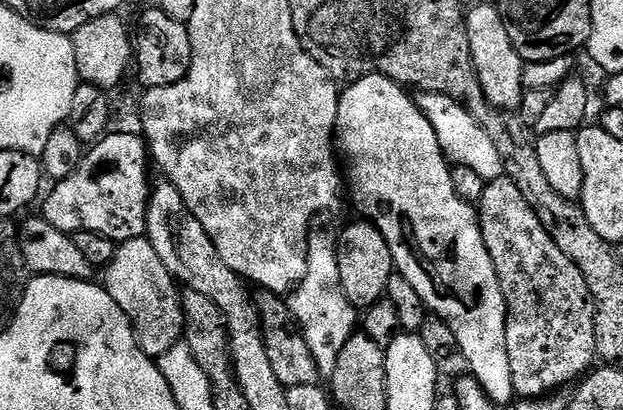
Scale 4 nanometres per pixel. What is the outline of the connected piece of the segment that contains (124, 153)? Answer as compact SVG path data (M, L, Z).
M109 132L85 152L74 175L51 186L48 198L47 193L43 198L44 220L63 233L73 234L85 229L106 235L117 243L145 236L150 192L148 165L150 169L148 146L139 132Z

